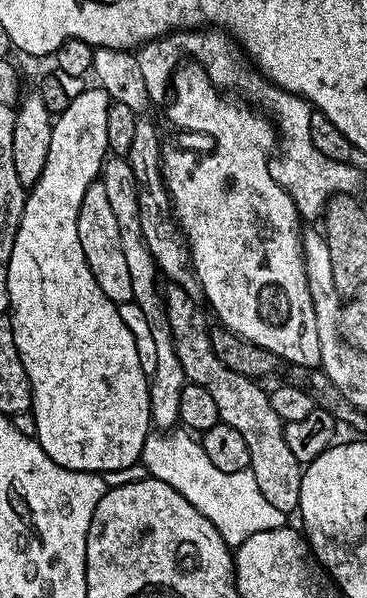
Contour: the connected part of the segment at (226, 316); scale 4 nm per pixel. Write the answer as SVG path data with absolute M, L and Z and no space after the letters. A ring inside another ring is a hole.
M187 60L175 69L172 96L165 106L166 117L178 131L193 131L203 138L211 137L214 150L203 157L197 157L197 152L183 147L167 148L163 152L162 179L170 193L173 219L186 239L201 296L206 297L205 304L212 313L214 308L217 324L256 343L256 347L264 347L264 351L272 351L279 362L291 361L305 371L317 370L322 364L320 335L316 335L316 311L312 307L312 291L304 267L300 218L292 195L288 195L270 174L272 154L280 138L274 122L265 113L249 104L237 105L218 93L221 93L219 86L210 80L206 67L197 61ZM273 285L282 292L282 301L286 304L279 321L269 321L262 314L262 292Z

